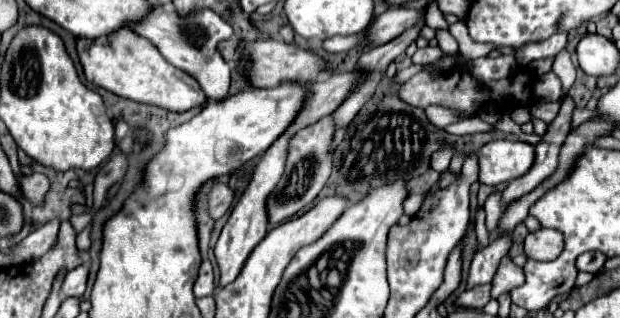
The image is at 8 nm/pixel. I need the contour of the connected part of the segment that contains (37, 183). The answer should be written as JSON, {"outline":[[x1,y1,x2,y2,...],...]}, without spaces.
{"outline":[[21,174,17,178,21,192,33,202,33,204,41,204,45,192,49,190,49,180,45,174]]}

